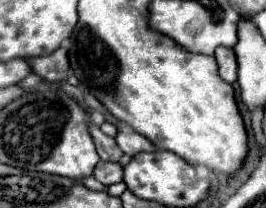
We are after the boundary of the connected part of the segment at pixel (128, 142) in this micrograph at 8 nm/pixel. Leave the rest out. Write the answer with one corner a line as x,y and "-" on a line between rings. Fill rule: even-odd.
131,129
119,131
117,137
115,137
115,141
121,147
121,151
127,153
127,155
131,155
131,157
137,155
137,153
141,153
141,151
153,151
155,149
147,137
139,135
139,133
131,131

